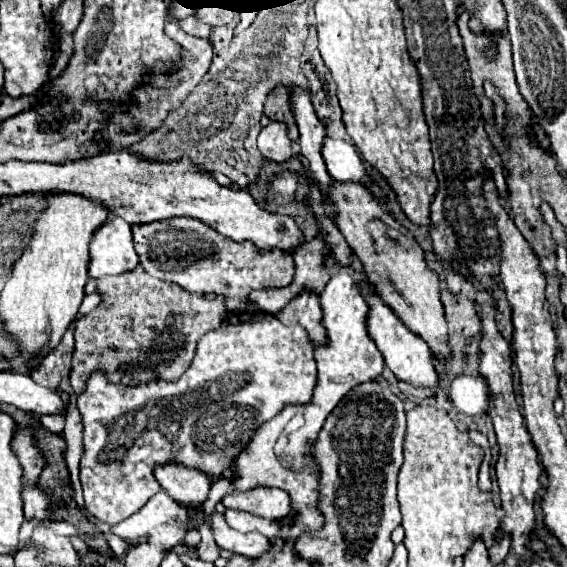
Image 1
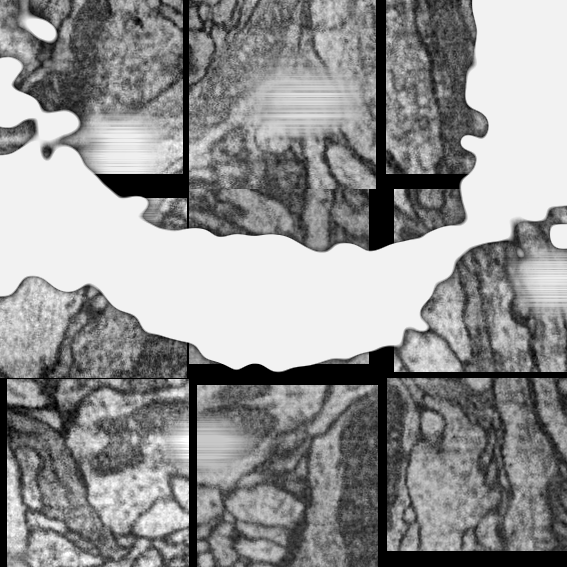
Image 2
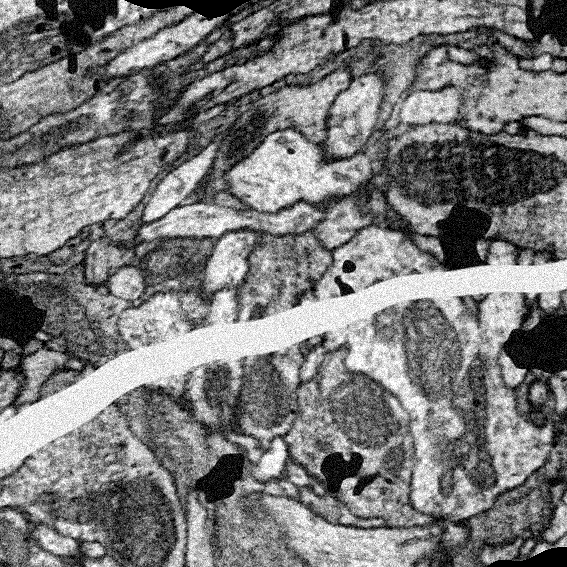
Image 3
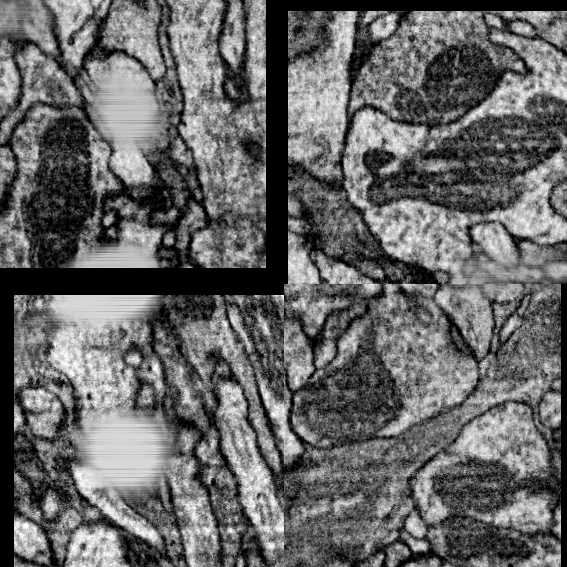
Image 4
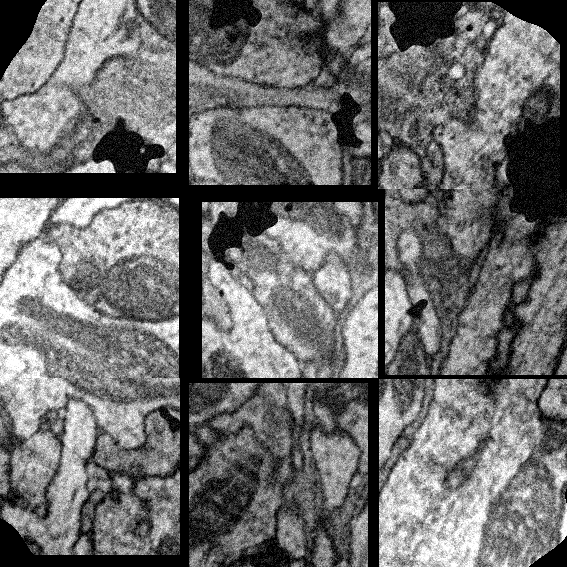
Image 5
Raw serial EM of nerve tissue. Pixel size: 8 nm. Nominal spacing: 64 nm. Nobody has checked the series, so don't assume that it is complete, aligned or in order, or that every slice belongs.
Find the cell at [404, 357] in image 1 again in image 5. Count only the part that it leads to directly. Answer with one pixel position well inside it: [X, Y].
[336, 458]

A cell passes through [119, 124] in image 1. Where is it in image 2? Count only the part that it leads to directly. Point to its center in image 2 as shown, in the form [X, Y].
[202, 46]

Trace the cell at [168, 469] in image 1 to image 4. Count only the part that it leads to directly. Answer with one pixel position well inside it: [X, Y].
[497, 243]

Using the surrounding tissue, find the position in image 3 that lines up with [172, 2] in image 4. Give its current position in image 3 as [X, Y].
[281, 69]

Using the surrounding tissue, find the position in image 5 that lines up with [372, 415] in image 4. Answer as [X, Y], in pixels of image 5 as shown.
[209, 46]

